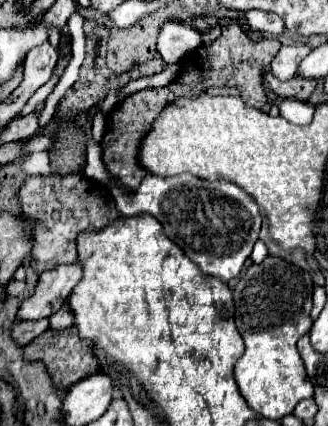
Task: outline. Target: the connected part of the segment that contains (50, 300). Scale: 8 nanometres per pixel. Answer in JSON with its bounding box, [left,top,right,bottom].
[18,262,82,320]

